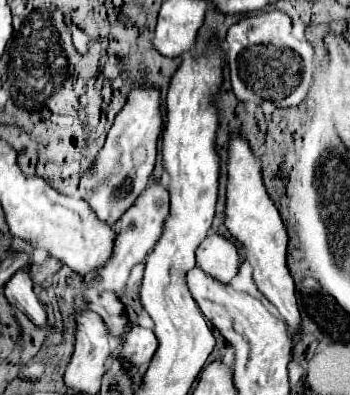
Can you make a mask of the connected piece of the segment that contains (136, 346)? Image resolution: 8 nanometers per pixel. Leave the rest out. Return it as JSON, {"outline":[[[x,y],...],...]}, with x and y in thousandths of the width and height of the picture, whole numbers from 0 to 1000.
{"outline":[[[377,823],[371,838],[354,843],[354,858],[320,889],[320,909],[337,909],[349,924],[366,924],[366,939],[389,939],[394,929],[429,919],[451,884],[451,858],[429,833],[400,823]]]}

